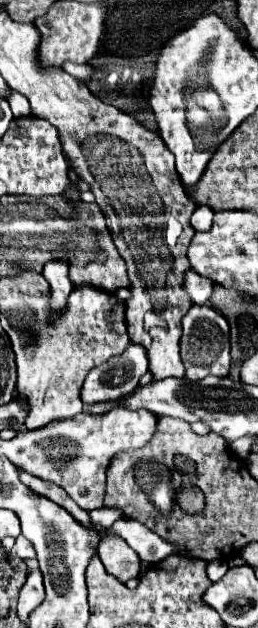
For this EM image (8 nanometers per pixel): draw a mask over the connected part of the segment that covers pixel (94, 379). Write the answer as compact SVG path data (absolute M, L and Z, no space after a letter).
M130 343L122 355L112 357L108 363L104 363L104 365L100 365L88 373L88 377L84 379L84 385L80 389L80 399L82 399L82 403L92 405L96 401L108 401L108 399L116 399L120 395L126 395L126 393L136 389L138 379L146 371L148 371L148 357L144 355L144 347Z

